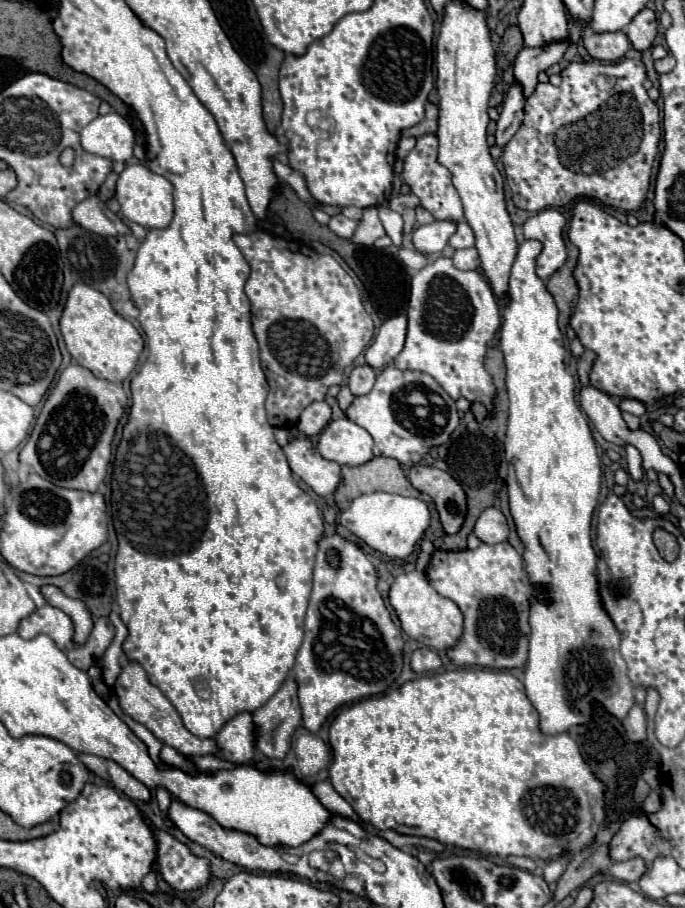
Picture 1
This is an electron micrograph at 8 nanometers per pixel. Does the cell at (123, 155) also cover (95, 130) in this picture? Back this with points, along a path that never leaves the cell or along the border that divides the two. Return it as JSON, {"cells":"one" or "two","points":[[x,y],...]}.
{"cells":"one","points":[[108,137]]}

